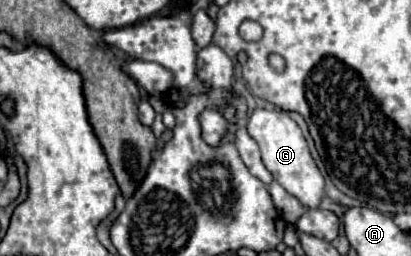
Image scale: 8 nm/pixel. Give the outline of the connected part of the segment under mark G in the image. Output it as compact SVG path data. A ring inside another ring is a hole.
M254 110L254 114L248 118L248 132L258 142L262 152L262 162L274 176L274 180L294 198L300 200L306 208L318 208L324 198L324 178L320 170L316 168L308 144L296 126L296 122L288 116L288 112L282 110Z

